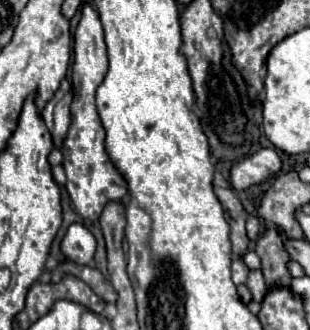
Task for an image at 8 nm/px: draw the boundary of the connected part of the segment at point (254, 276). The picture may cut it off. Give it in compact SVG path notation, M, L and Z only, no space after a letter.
M251 270L249 278L247 278L247 288L251 290L255 302L261 302L261 300L263 300L263 296L265 296L265 292L267 292L267 286L265 286L265 282L263 282L261 270Z

